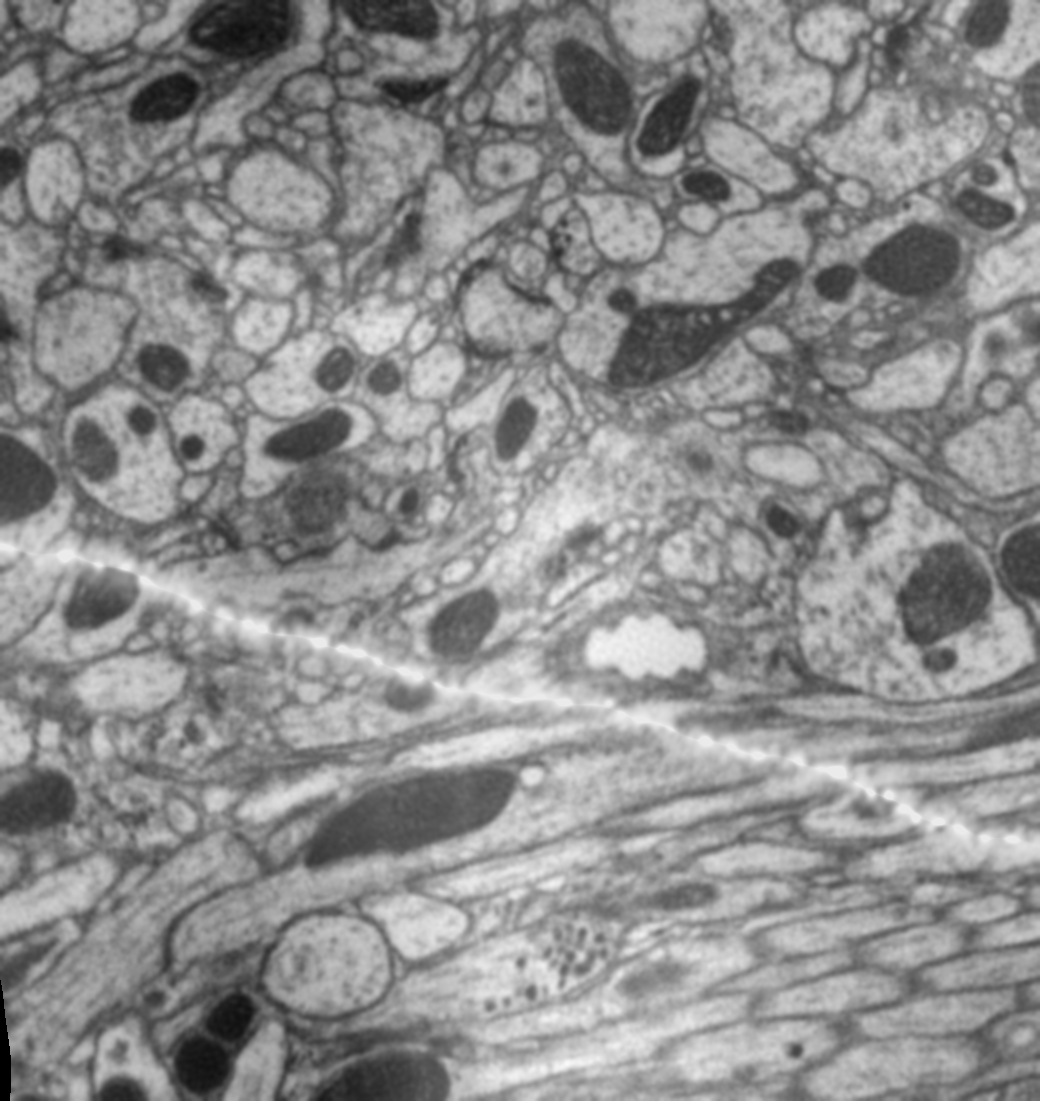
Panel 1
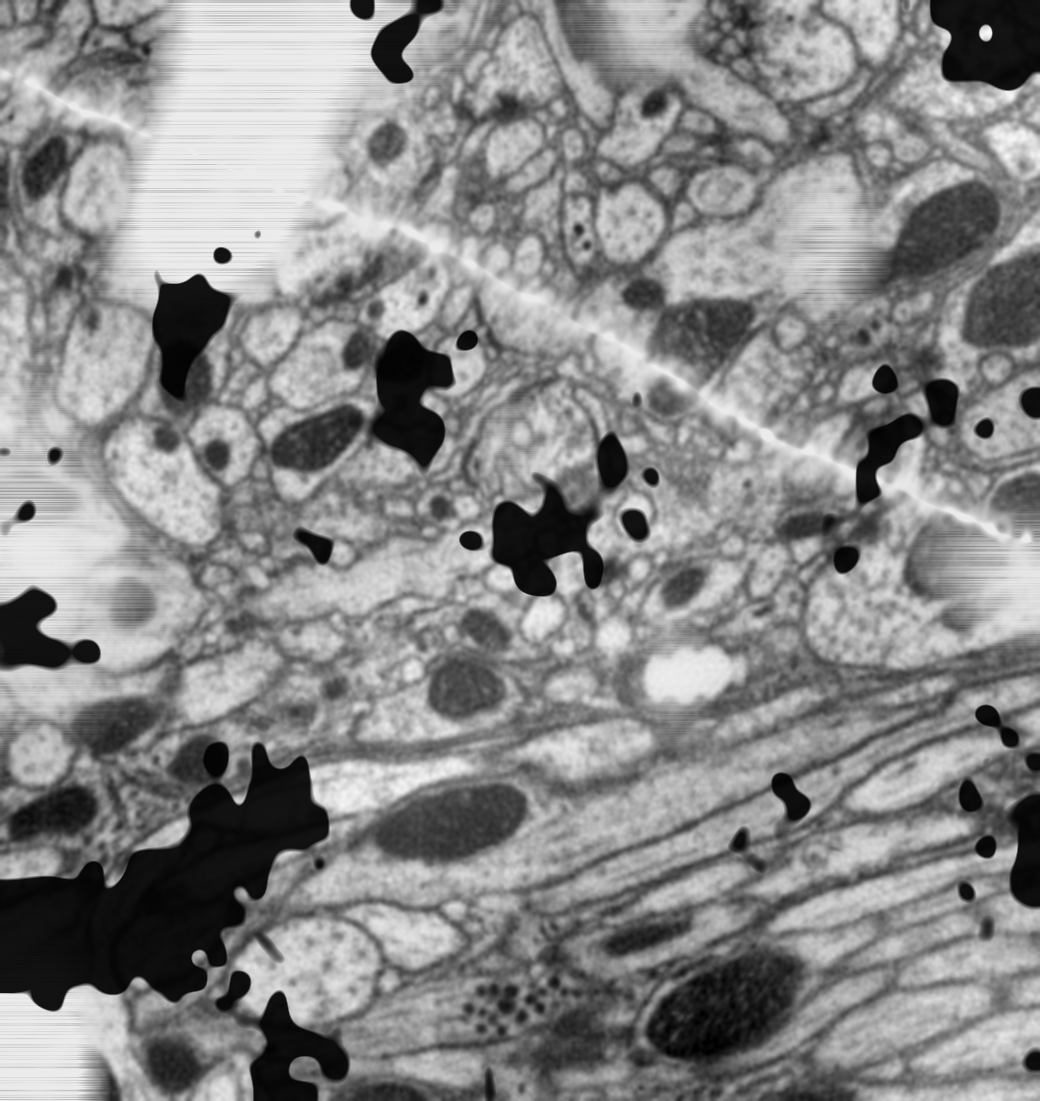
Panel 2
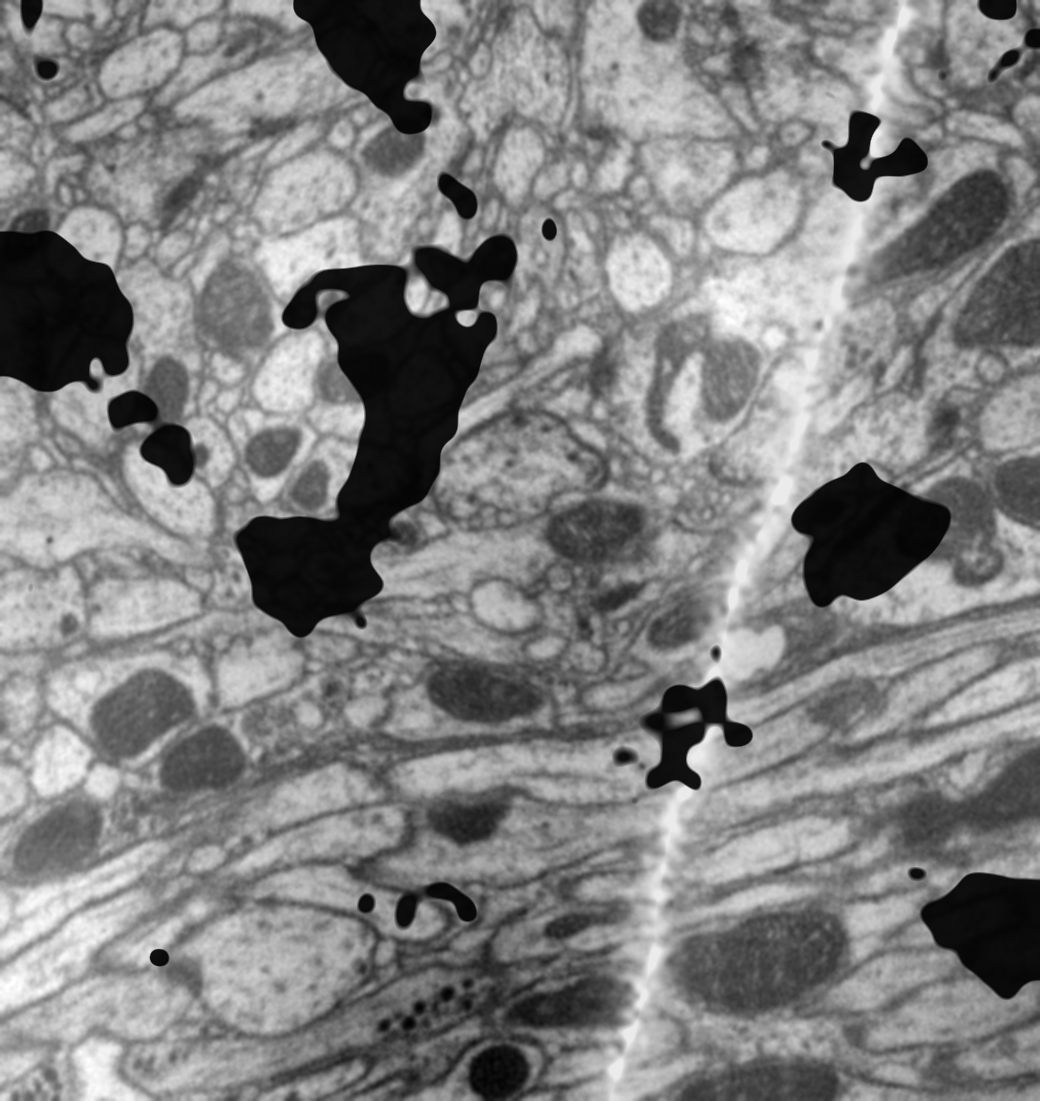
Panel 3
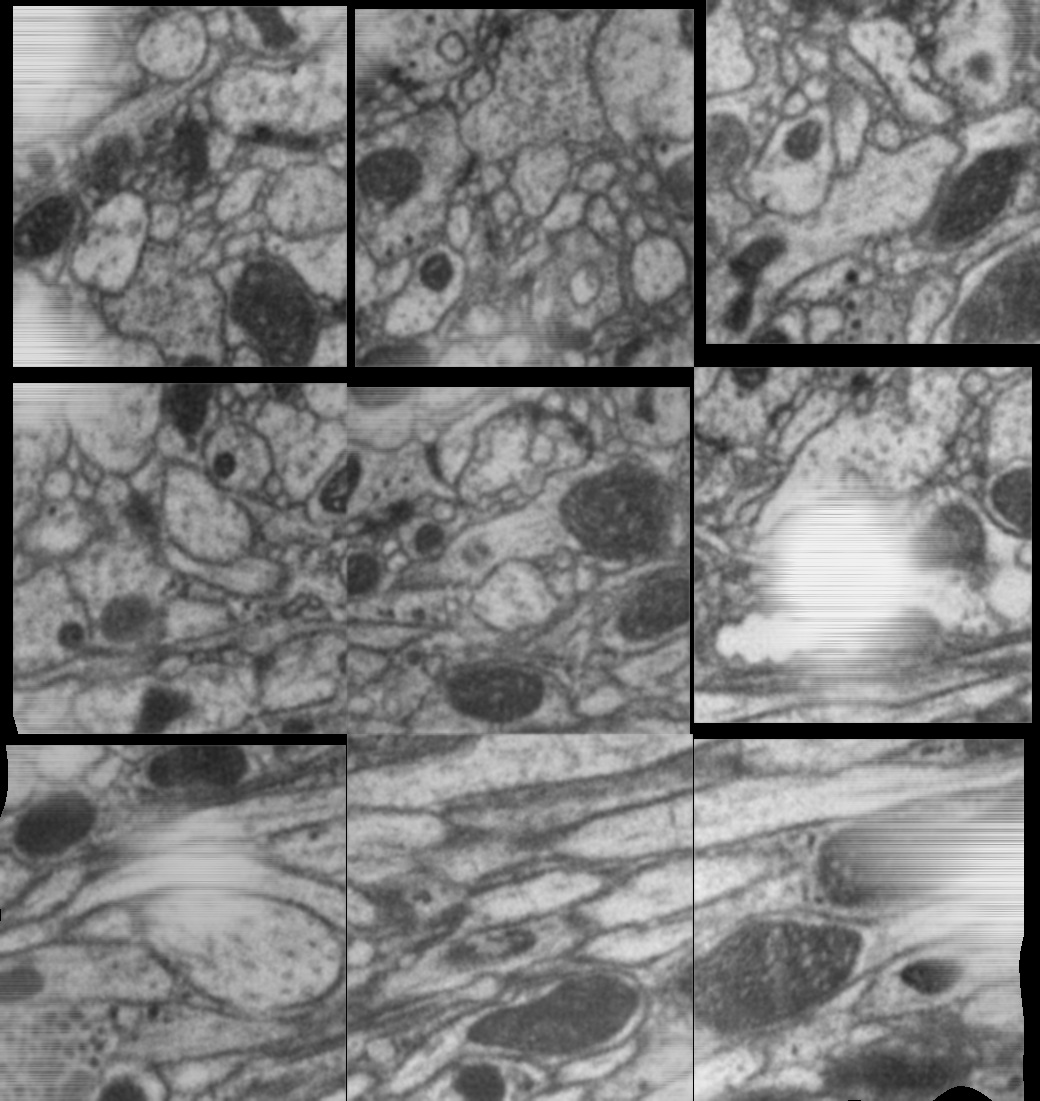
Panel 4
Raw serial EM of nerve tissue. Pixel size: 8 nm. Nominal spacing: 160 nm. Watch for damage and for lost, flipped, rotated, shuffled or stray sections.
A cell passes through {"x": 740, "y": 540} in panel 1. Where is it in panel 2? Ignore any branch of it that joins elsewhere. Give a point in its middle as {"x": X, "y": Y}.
{"x": 770, "y": 566}

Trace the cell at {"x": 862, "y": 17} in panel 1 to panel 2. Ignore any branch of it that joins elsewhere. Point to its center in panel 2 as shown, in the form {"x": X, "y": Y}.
{"x": 871, "y": 11}

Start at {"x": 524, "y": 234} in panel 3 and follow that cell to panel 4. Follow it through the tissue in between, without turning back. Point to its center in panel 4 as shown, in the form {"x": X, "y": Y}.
{"x": 554, "y": 315}

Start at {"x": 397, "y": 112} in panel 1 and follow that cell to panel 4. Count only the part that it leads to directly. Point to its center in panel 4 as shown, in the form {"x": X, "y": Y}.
{"x": 403, "y": 176}

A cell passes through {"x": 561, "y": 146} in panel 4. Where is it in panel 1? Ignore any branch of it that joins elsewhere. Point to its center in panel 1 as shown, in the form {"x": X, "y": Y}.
{"x": 502, "y": 166}

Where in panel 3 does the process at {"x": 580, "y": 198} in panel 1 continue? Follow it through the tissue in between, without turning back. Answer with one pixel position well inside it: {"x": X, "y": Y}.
{"x": 639, "y": 271}

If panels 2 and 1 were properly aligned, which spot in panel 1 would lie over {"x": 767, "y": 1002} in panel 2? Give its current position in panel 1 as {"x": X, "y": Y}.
{"x": 718, "y": 989}

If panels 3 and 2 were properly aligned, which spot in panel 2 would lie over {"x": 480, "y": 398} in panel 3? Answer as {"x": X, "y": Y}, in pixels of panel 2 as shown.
{"x": 510, "y": 370}

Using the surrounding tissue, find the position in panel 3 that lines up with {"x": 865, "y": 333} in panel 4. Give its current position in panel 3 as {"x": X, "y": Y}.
{"x": 860, "y": 347}

